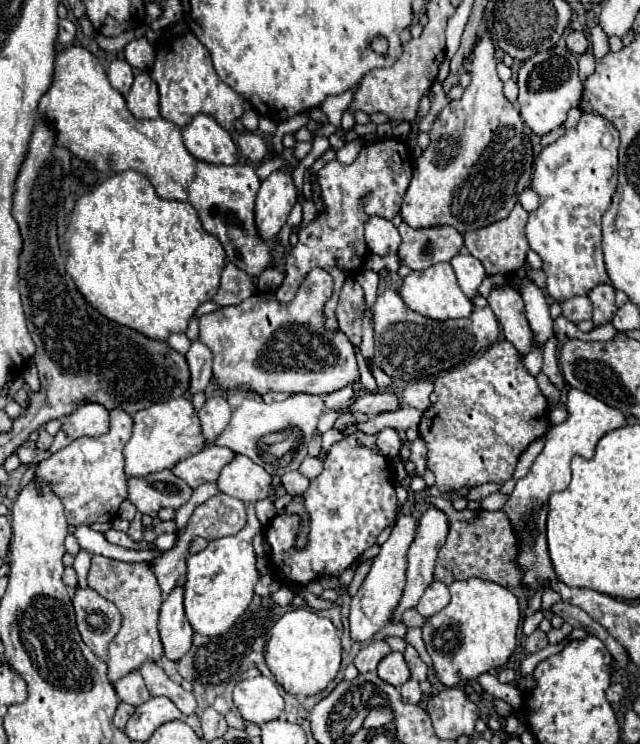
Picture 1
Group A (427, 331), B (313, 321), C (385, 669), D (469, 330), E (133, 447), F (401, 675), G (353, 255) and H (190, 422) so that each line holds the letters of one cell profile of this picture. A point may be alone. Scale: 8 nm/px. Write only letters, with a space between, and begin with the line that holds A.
A D
B
C F
E H
G

